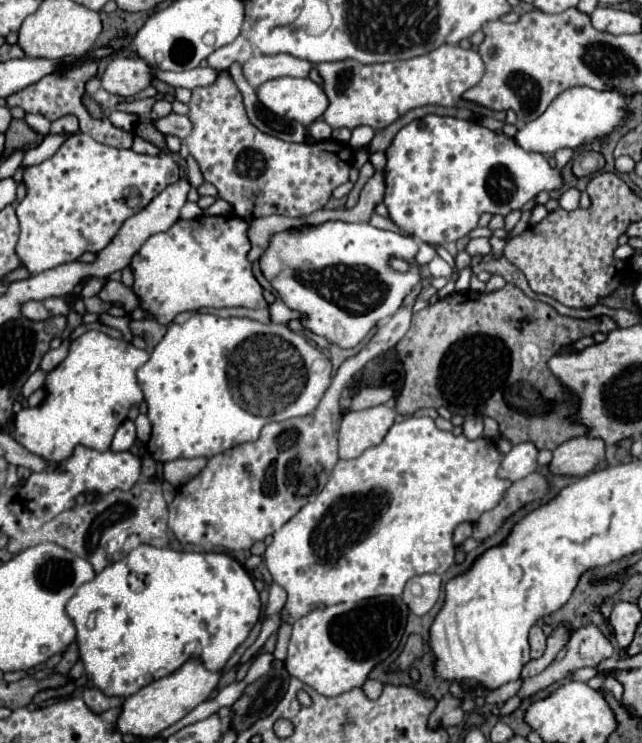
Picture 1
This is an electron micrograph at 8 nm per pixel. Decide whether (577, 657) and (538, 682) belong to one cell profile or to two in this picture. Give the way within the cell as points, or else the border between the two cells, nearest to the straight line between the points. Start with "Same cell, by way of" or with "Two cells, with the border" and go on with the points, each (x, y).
Same cell, by way of (557, 669)

